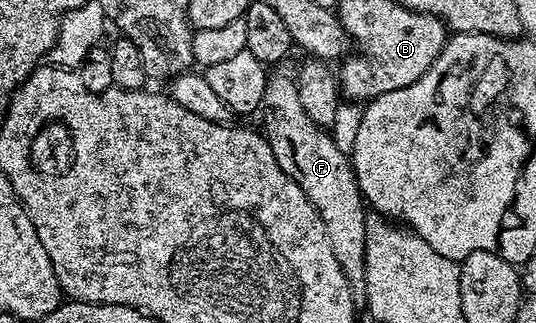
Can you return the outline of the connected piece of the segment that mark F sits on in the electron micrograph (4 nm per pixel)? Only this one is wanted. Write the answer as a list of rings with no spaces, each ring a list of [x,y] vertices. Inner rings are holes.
[[[270,73],[268,75],[263,103],[263,115],[265,114],[263,133],[269,142],[271,152],[275,152],[275,160],[279,160],[279,168],[283,168],[283,172],[287,172],[287,176],[291,176],[291,180],[295,180],[295,184],[299,184],[299,188],[303,188],[307,200],[311,200],[311,204],[319,212],[325,225],[327,240],[331,244],[331,252],[335,256],[335,260],[339,260],[339,268],[343,272],[343,276],[347,276],[349,286],[353,289],[354,303],[361,304],[366,301],[365,216],[367,206],[362,199],[350,155],[338,145],[336,137],[330,131],[328,134],[317,123],[319,121],[312,113],[304,110],[298,85],[298,79],[293,79],[289,74]]]

